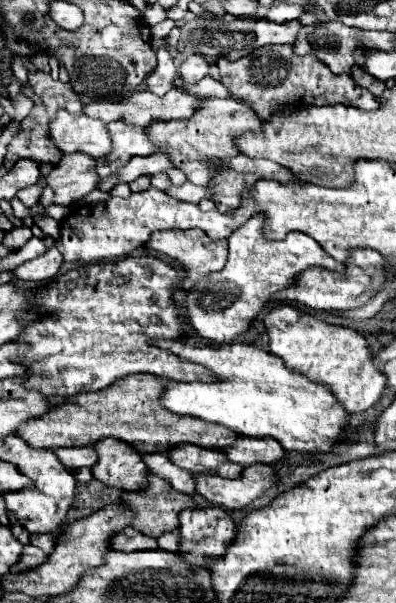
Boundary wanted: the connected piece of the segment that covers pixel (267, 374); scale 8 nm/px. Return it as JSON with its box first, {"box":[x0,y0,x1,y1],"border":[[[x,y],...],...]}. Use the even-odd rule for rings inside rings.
{"box":[150,340,346,450],"border":[[[154,340],[150,344],[170,350],[188,362],[196,362],[214,376],[212,384],[170,382],[166,390],[162,390],[160,398],[166,410],[180,416],[224,424],[244,436],[272,436],[284,450],[330,450],[336,444],[334,438],[346,422],[346,410],[326,386],[314,384],[302,374],[286,370],[282,358],[250,344],[192,346],[180,340]]]}

